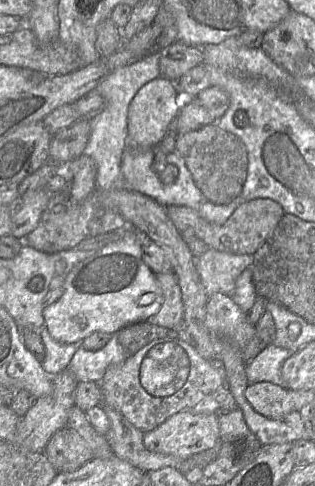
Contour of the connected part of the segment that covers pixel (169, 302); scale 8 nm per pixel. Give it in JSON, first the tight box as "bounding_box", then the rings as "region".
{"bounding_box":[148,273,184,329],"region":[[[157,273],[156,280],[161,288],[162,302],[156,314],[148,322],[168,329],[180,329],[184,319],[184,306],[175,273]]]}

